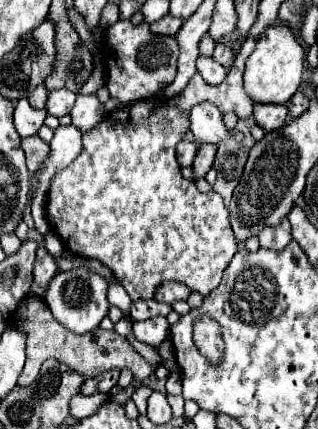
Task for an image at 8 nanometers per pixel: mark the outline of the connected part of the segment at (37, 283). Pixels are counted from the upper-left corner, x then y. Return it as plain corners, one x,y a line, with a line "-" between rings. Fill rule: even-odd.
39,245
37,249
37,259
35,259
35,267
33,267
33,283
31,283
31,291
29,295
37,295
37,297
45,297
45,291
51,283
51,277
57,275
59,267
53,259
53,255
49,255
49,251

